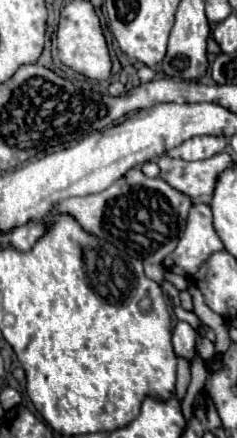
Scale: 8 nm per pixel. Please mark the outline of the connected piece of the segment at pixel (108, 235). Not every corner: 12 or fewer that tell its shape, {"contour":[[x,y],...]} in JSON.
{"contour":[[129,169],[97,195],[55,203],[85,231],[143,263],[179,305],[163,277],[191,197],[161,177]]}

